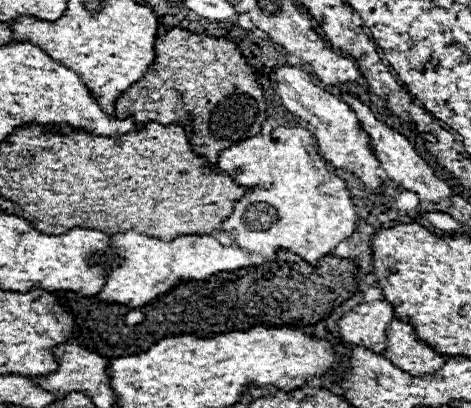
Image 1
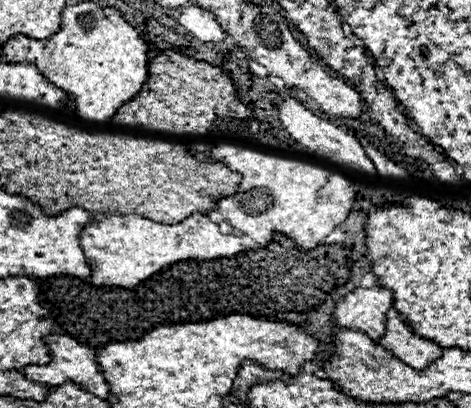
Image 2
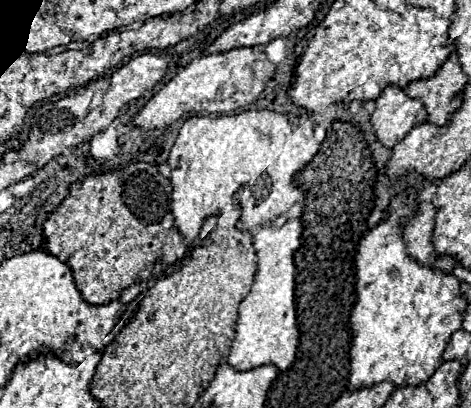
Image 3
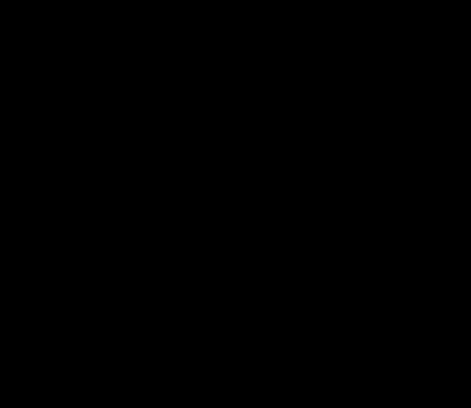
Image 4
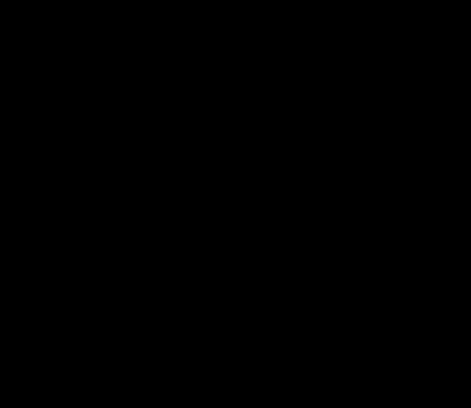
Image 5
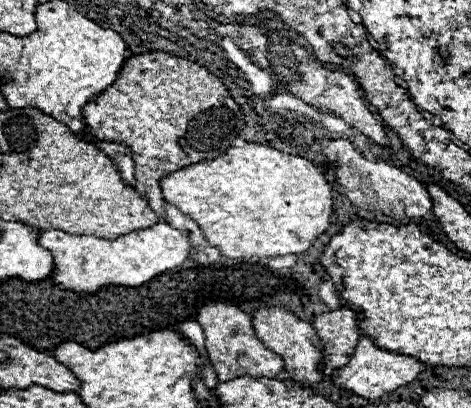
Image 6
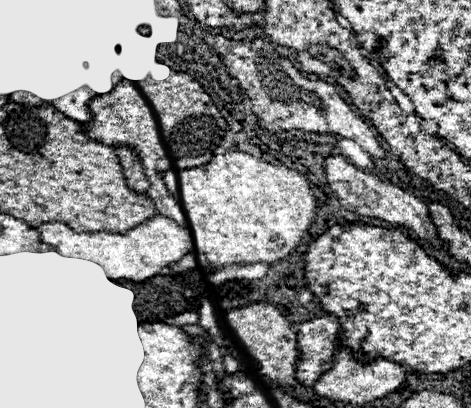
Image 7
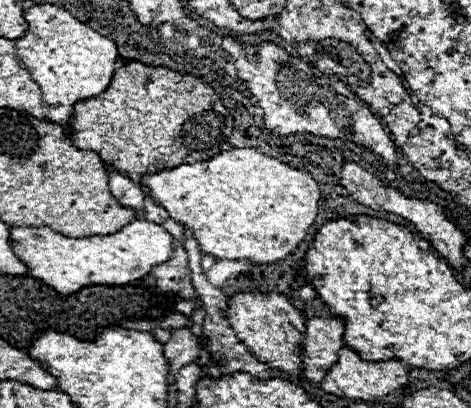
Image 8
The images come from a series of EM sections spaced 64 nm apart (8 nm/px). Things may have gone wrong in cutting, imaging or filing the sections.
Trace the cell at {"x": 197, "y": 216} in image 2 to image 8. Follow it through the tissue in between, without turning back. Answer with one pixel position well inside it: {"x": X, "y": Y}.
{"x": 68, "y": 265}

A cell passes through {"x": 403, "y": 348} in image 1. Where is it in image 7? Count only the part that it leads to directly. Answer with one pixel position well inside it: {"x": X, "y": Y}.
{"x": 350, "y": 382}

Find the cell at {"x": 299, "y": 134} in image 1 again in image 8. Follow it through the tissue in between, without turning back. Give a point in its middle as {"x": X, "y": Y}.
{"x": 242, "y": 206}

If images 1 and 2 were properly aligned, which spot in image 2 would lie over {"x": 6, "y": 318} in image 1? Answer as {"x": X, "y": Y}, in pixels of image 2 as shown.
{"x": 7, "y": 308}

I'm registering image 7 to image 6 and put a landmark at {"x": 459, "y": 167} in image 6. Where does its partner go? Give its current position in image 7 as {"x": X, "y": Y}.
{"x": 452, "y": 170}

